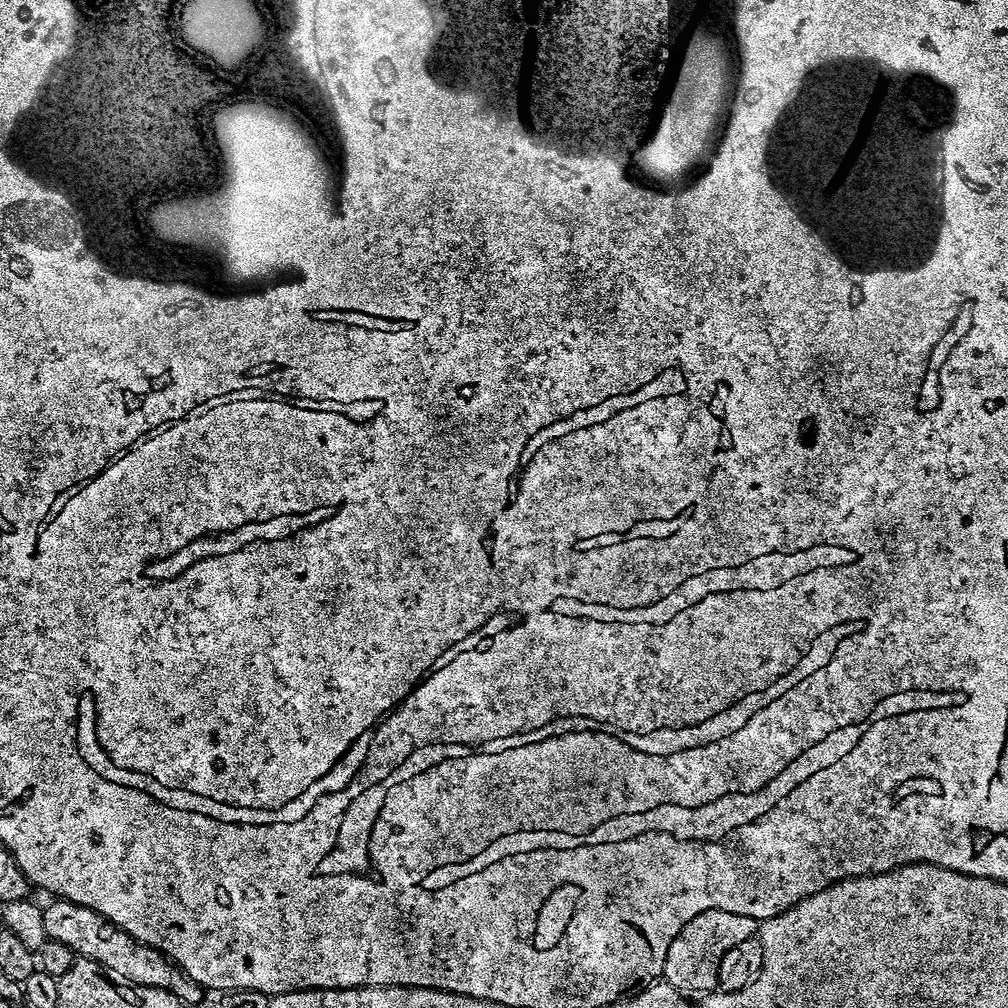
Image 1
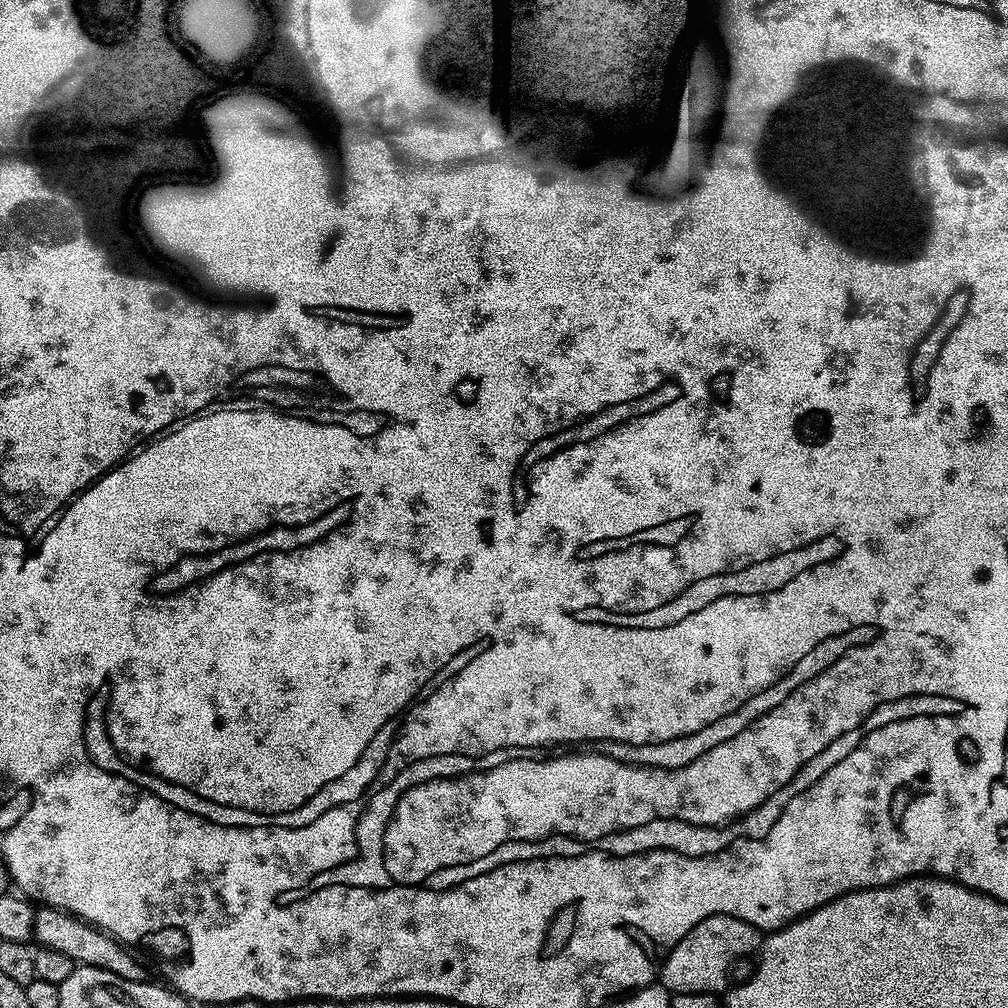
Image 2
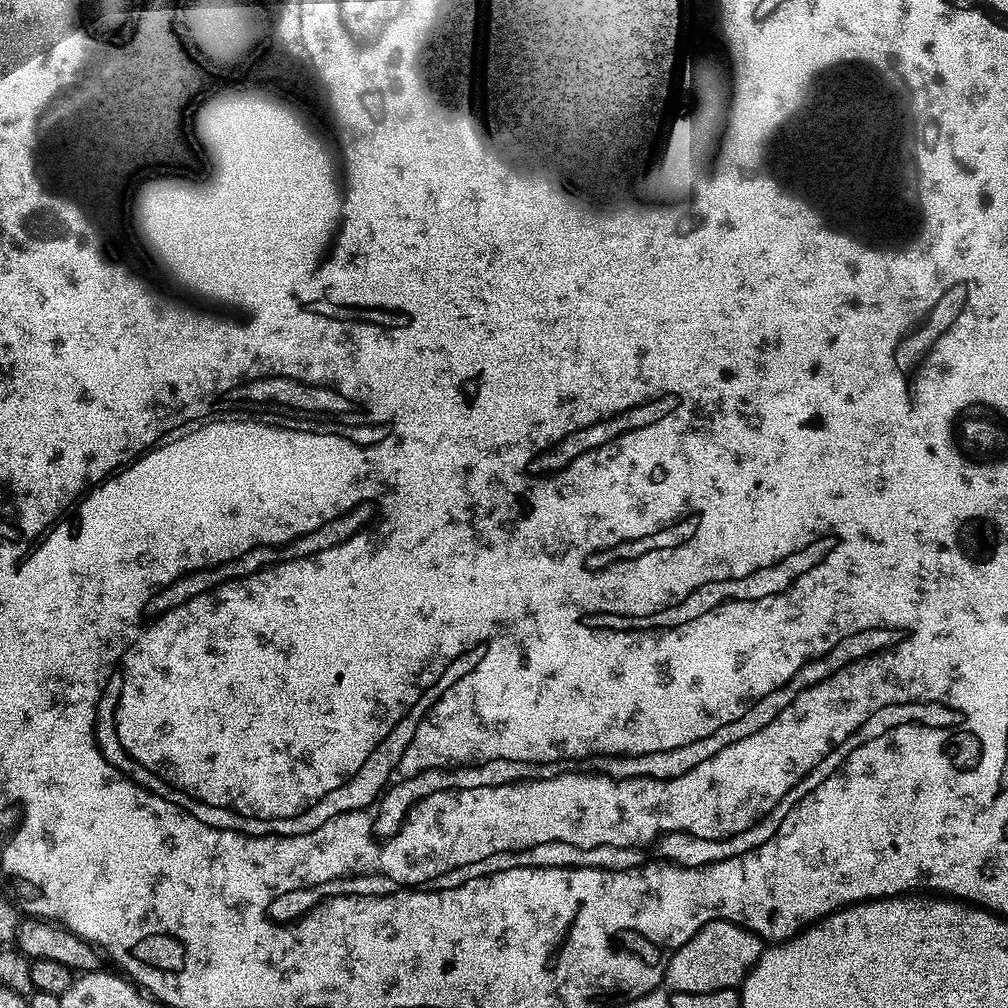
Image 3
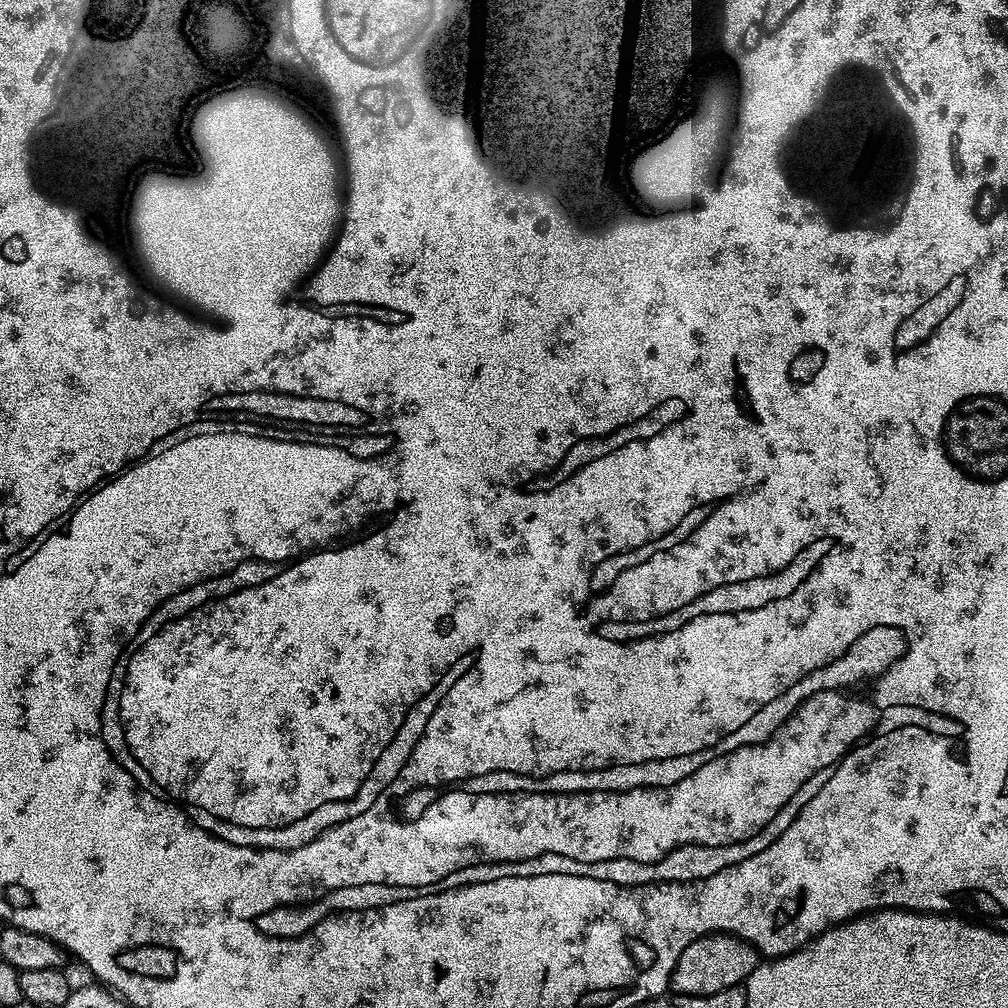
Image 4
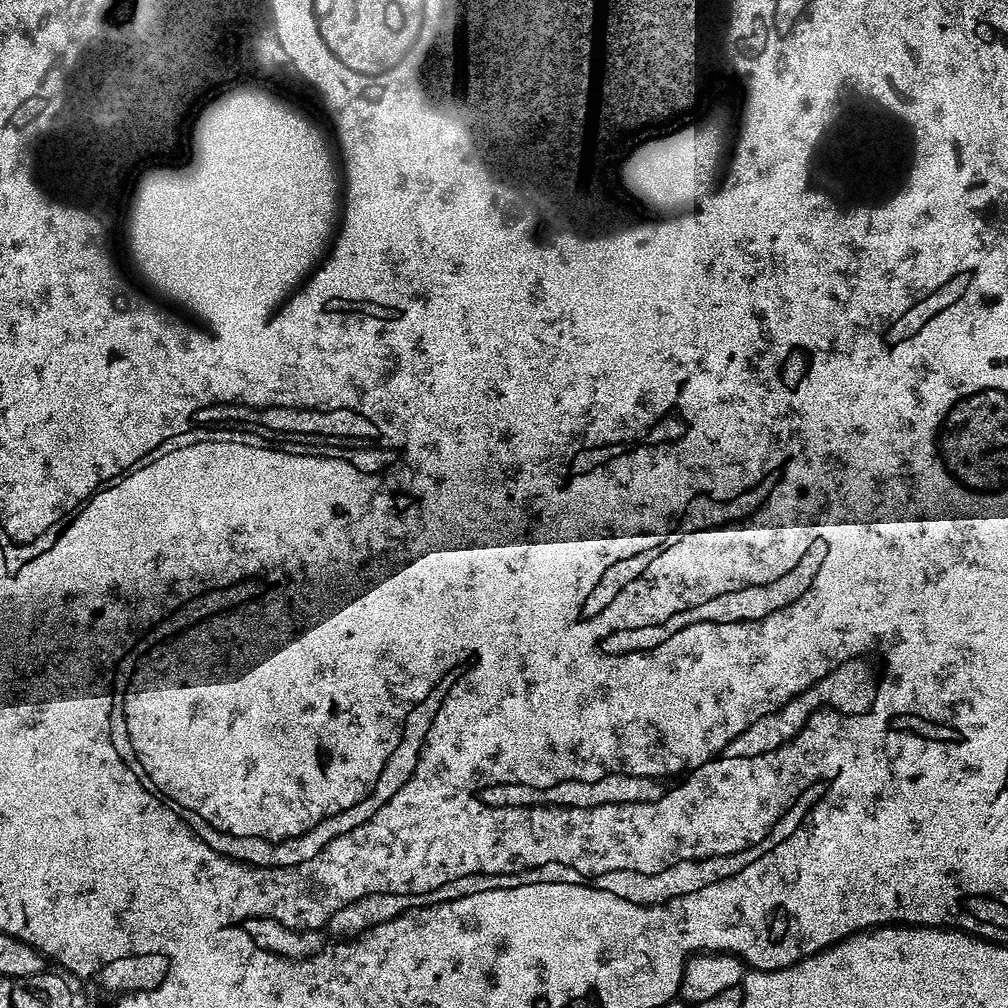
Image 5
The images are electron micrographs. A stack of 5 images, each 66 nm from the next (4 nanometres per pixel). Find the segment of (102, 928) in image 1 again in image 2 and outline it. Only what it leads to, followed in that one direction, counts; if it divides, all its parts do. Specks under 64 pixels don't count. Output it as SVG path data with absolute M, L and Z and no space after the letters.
M40 906L36 908L36 930L34 940L41 948L59 950L66 954L77 965L89 964L102 970L110 970L110 974L118 974L124 980L143 981L144 968L131 956L129 949L121 944L115 936L108 935L94 924L88 923L72 912L64 912L61 908Z

